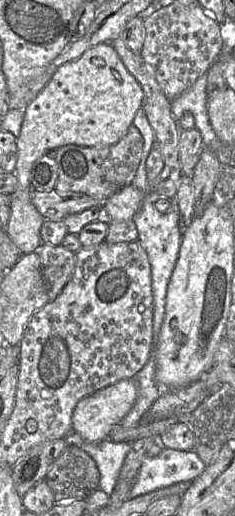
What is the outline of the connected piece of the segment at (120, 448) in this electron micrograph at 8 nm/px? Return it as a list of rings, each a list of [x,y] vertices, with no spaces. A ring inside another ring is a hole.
[[[71,432],[65,437],[67,445],[76,445],[86,451],[96,462],[100,472],[99,489],[111,495],[124,460],[130,451],[131,444],[127,442],[116,443],[110,439],[100,442],[86,442],[77,433]]]

